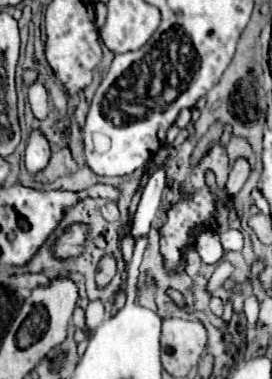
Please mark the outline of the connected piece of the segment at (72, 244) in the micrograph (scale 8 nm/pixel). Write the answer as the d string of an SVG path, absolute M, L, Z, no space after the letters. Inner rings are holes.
M73 225L71 229L67 229L67 233L57 241L55 245L55 255L59 259L71 257L71 255L79 255L83 249L83 243L87 239L87 227L85 225Z

